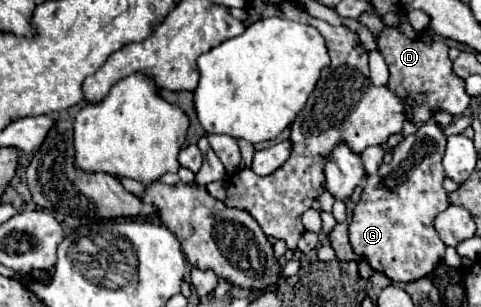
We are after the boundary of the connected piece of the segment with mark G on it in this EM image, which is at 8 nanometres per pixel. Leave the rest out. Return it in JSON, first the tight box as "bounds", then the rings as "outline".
{"bounds":[348,121,450,283],"outline":[[[436,121],[422,123],[416,133],[408,135],[398,147],[394,147],[392,163],[380,165],[376,175],[366,177],[366,185],[362,187],[360,201],[354,207],[354,215],[348,225],[348,237],[350,237],[352,249],[374,271],[384,273],[394,283],[410,283],[430,275],[434,267],[440,263],[440,259],[444,257],[446,245],[440,241],[434,229],[436,215],[450,207],[448,191],[442,187],[442,181],[446,179],[444,167],[442,167],[444,151],[446,151],[446,135],[442,133],[442,127]]]}

